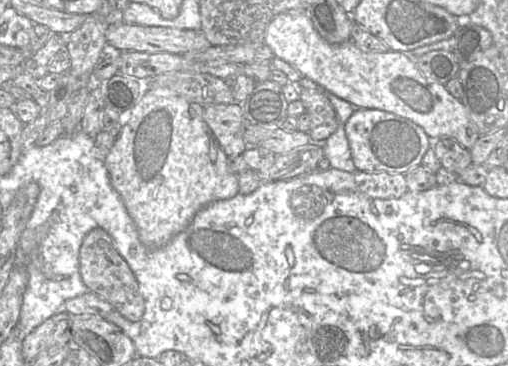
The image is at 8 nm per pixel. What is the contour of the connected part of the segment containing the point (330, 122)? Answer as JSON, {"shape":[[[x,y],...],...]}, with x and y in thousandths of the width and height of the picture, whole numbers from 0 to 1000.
{"shape":[[[591,240],[591,273],[612,322],[614,385],[642,383],[667,344],[661,303],[650,273],[618,243]]]}

